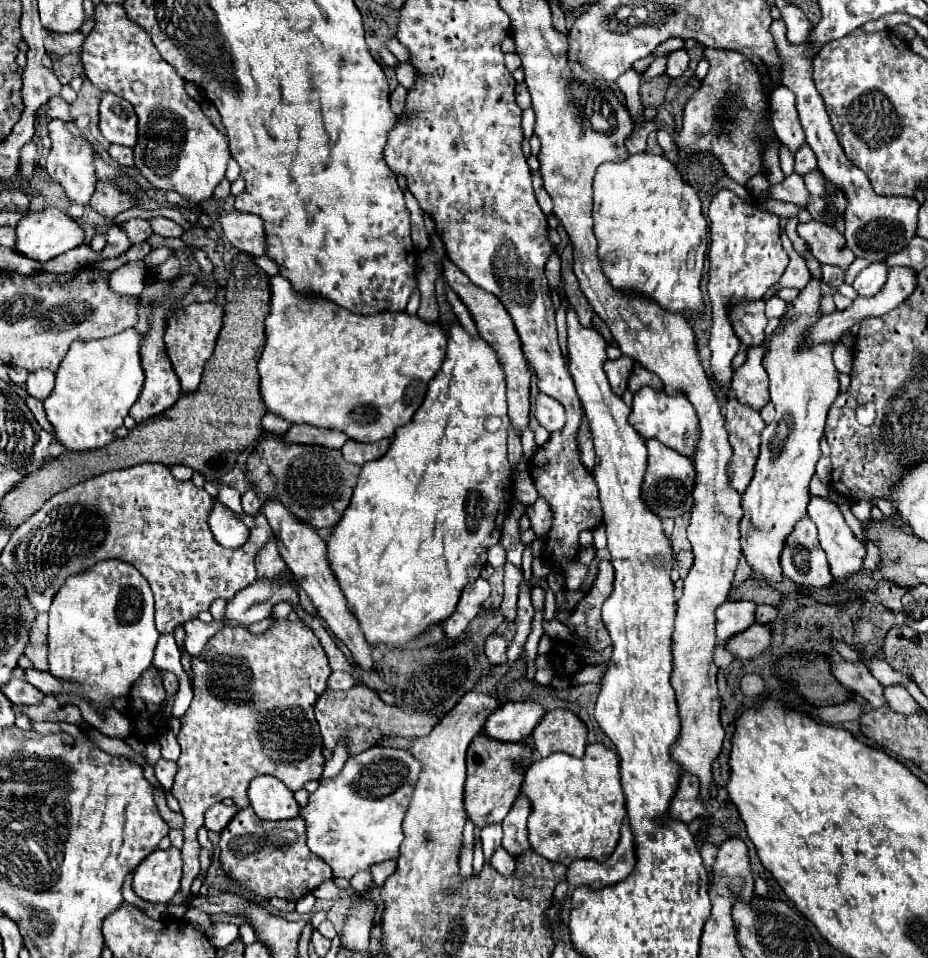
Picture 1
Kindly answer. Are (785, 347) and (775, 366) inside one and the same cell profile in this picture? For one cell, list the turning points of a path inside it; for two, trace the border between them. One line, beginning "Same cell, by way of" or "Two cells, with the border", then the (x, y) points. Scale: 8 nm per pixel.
Same cell, by way of (781, 357)

